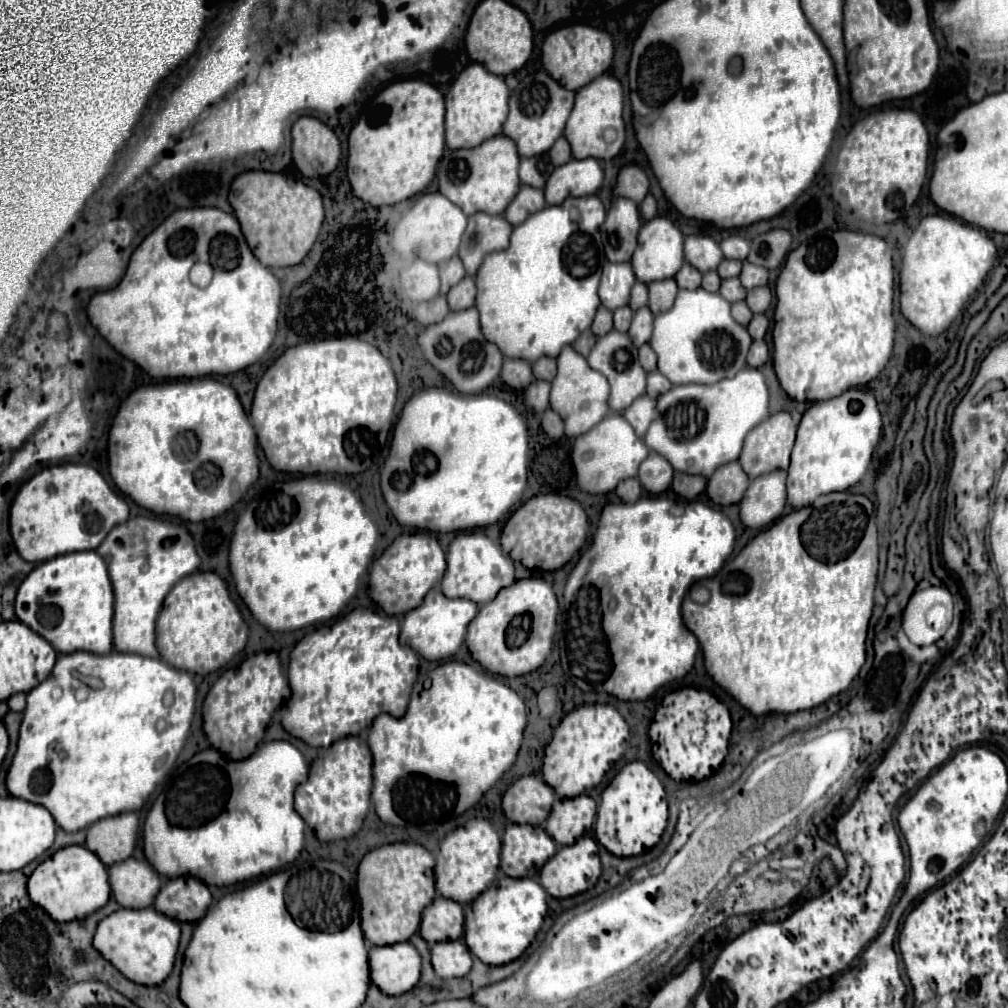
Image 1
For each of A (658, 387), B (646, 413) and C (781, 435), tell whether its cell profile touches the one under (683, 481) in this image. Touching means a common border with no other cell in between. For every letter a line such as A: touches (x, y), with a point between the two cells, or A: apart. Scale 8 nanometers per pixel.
A: apart
B: apart
C: apart

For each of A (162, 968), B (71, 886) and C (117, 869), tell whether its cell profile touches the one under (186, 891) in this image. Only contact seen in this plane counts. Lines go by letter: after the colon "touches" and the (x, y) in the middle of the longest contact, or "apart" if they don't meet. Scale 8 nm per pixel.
A: touches (165, 915)
B: apart
C: touches (157, 893)

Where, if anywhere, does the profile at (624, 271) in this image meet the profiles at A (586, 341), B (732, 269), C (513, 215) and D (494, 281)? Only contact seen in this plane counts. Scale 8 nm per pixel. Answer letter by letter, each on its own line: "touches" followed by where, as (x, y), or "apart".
A: apart
B: apart
C: apart
D: touches (599, 283)

